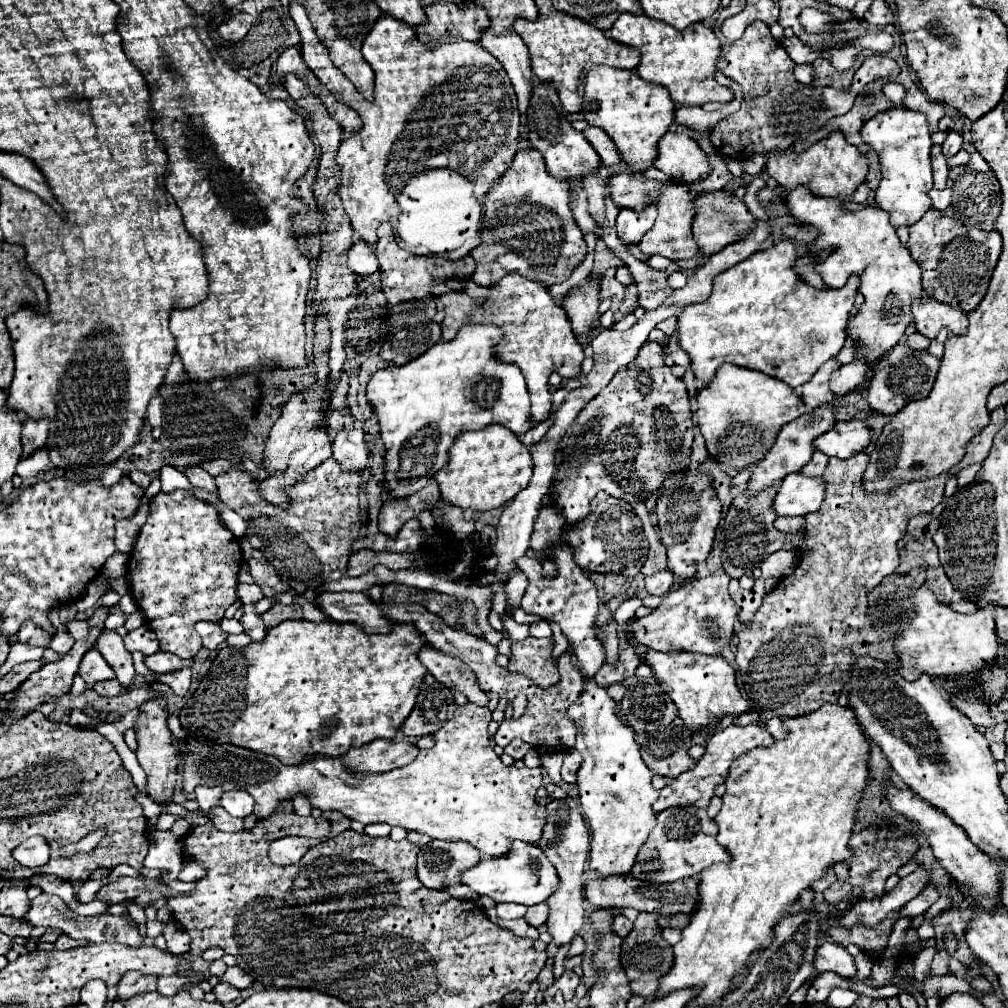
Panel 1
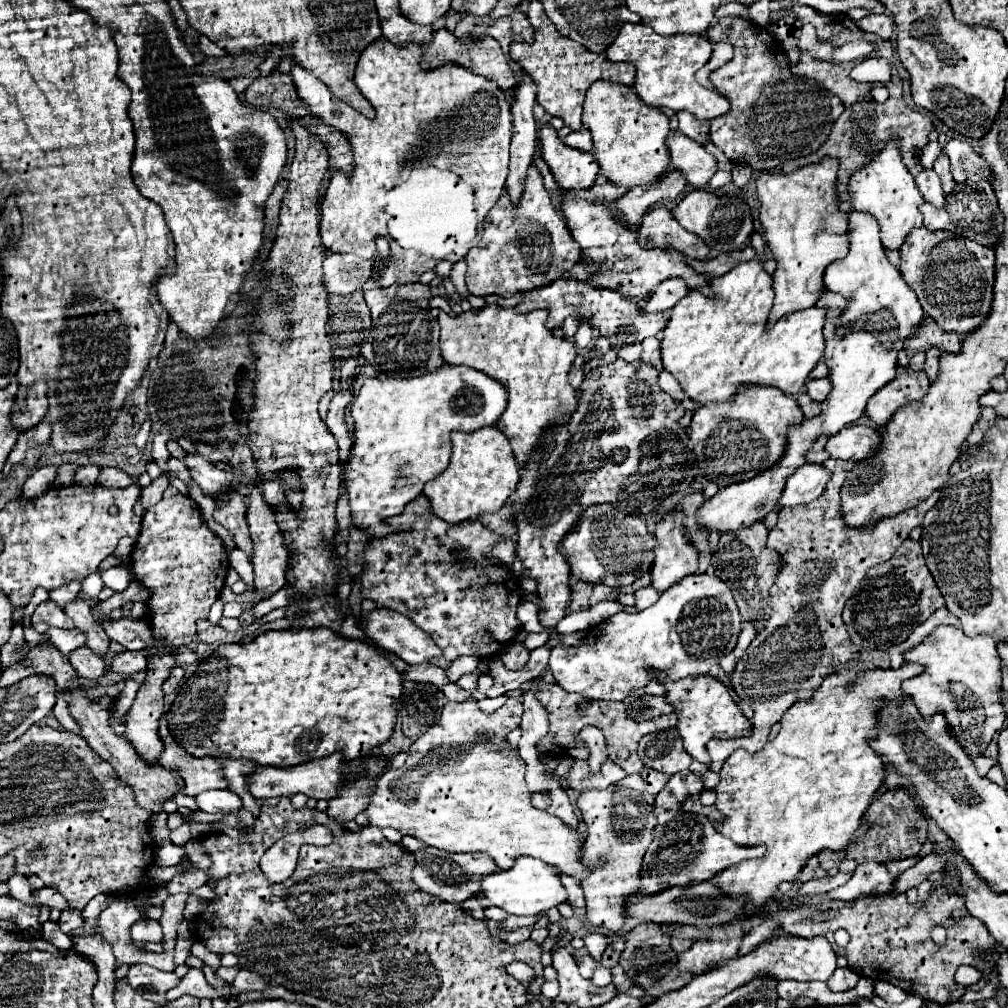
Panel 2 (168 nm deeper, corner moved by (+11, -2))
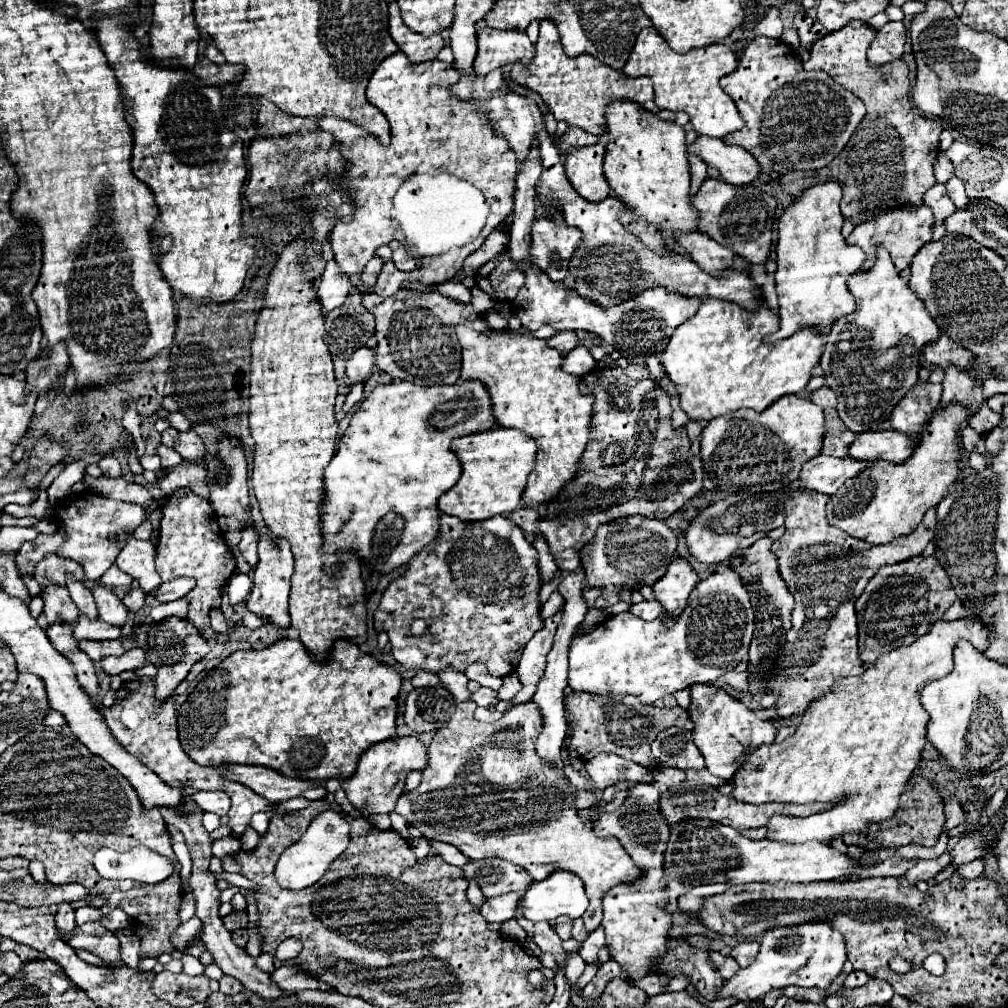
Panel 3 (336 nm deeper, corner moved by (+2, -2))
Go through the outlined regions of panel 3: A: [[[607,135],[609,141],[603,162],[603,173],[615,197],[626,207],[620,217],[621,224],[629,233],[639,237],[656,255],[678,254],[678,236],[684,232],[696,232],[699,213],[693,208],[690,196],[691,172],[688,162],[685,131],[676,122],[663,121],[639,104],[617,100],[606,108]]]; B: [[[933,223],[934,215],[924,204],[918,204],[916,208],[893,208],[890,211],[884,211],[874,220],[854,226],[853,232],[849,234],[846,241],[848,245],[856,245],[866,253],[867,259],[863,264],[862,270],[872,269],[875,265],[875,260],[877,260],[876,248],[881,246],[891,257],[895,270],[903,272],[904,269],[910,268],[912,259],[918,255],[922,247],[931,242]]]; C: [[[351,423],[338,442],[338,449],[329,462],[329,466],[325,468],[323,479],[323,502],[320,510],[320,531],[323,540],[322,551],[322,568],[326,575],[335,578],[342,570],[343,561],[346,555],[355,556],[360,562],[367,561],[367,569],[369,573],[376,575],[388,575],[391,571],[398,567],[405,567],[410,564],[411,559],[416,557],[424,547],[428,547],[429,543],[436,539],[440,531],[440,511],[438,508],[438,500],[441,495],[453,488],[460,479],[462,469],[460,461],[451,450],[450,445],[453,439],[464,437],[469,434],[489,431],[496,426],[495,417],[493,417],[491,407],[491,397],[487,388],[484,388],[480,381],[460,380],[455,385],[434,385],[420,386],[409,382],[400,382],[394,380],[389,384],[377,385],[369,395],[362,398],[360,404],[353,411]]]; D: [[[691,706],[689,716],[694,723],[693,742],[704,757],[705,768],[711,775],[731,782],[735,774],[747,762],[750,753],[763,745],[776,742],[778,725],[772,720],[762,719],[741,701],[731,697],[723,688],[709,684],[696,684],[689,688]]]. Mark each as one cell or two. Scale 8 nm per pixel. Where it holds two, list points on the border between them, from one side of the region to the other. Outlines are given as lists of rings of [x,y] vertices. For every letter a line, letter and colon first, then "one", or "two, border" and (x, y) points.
A: one
B: one
C: one
D: one

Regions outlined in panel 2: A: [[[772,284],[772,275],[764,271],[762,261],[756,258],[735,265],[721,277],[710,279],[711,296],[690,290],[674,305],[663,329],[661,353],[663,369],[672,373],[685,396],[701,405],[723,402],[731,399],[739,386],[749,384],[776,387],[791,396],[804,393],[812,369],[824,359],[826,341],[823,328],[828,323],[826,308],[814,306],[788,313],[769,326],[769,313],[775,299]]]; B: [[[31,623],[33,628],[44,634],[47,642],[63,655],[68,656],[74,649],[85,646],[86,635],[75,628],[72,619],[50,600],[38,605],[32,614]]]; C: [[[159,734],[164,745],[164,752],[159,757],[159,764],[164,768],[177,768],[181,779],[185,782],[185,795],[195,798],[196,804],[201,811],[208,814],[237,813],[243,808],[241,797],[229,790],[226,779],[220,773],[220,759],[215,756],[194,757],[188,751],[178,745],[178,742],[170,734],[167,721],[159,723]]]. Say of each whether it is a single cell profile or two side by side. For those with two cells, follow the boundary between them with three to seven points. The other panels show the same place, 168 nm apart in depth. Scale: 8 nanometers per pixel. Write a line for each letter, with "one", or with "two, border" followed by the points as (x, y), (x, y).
A: one
B: two, border (75, 628), (66, 629), (51, 626), (44, 634)
C: two, border (227, 788), (206, 789), (194, 797)

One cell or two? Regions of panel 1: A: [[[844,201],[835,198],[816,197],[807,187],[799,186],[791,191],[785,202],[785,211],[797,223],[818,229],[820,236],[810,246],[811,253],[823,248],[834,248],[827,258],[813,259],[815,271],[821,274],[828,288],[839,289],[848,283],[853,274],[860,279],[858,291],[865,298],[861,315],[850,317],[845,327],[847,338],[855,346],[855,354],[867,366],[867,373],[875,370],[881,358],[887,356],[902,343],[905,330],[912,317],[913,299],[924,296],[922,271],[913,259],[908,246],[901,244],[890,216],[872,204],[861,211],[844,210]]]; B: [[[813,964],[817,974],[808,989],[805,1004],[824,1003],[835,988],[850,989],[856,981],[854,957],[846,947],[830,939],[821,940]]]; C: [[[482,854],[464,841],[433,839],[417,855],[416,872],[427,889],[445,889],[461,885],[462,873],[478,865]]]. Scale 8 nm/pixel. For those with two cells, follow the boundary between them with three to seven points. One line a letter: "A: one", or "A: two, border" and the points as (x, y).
A: one
B: two, border (817, 973), (831, 971), (840, 976), (854, 979)
C: one

